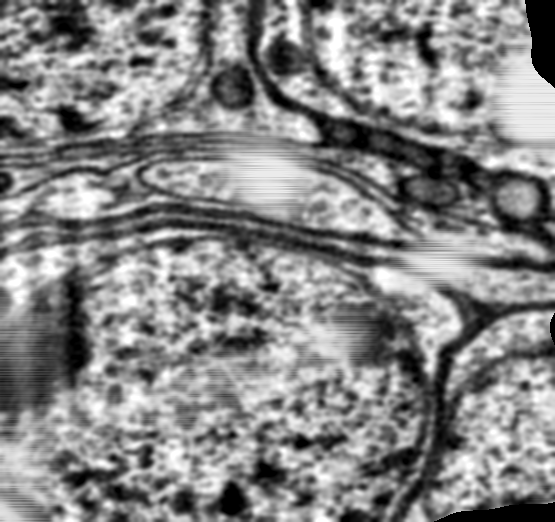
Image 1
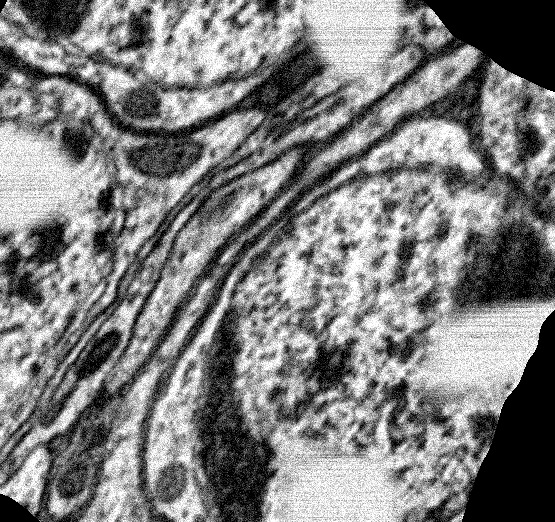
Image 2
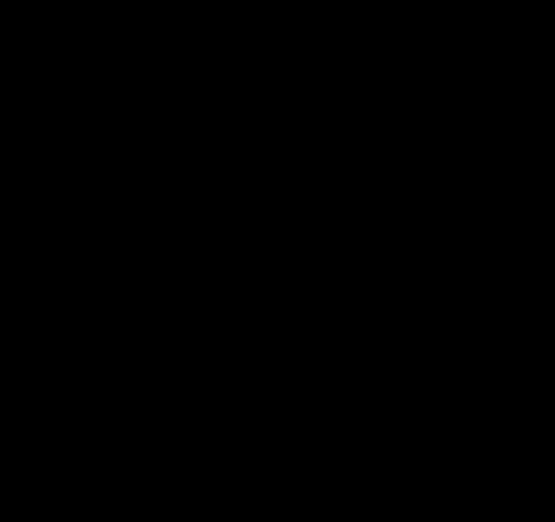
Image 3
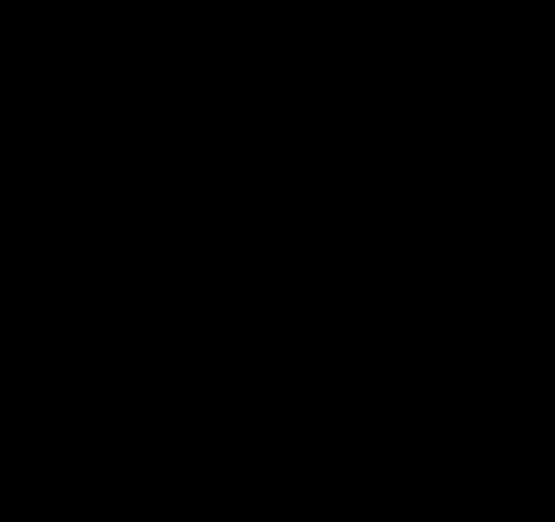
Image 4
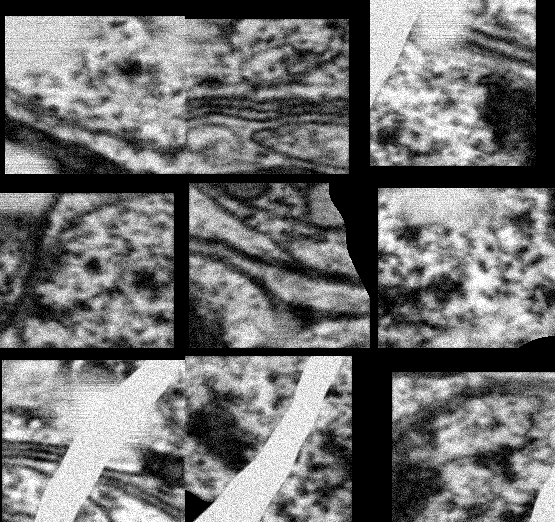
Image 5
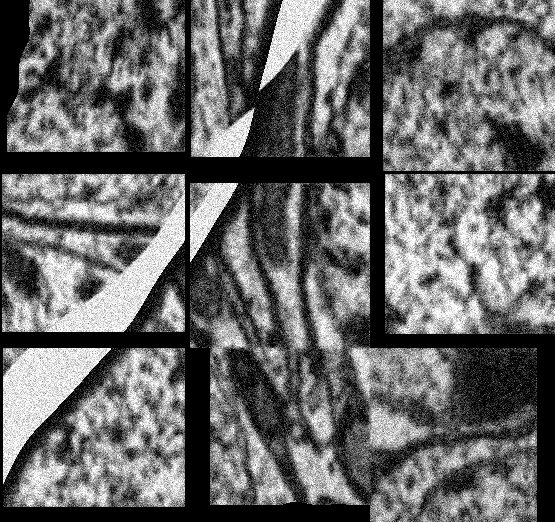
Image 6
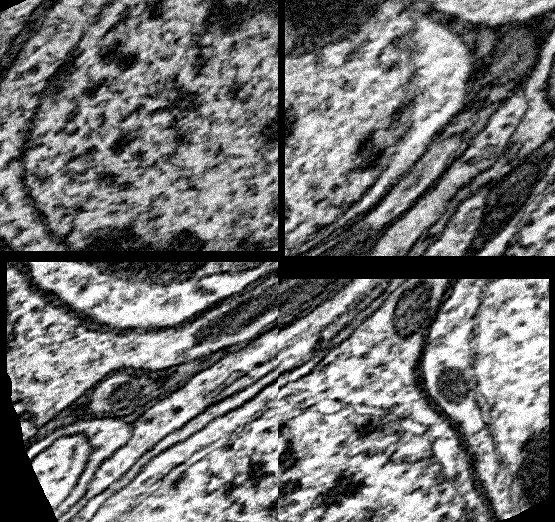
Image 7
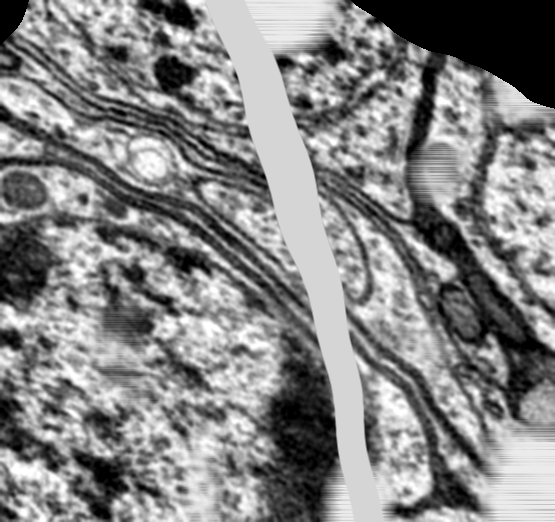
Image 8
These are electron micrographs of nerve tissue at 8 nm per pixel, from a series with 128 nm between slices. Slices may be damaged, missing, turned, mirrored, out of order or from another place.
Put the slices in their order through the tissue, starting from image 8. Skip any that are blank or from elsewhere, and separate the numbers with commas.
8, 5, 1, 2, 7, 6

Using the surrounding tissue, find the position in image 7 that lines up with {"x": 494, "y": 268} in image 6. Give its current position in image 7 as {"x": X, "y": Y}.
{"x": 256, "y": 81}

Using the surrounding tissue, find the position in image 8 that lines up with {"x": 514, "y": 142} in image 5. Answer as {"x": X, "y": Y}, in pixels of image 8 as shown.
{"x": 300, "y": 443}

